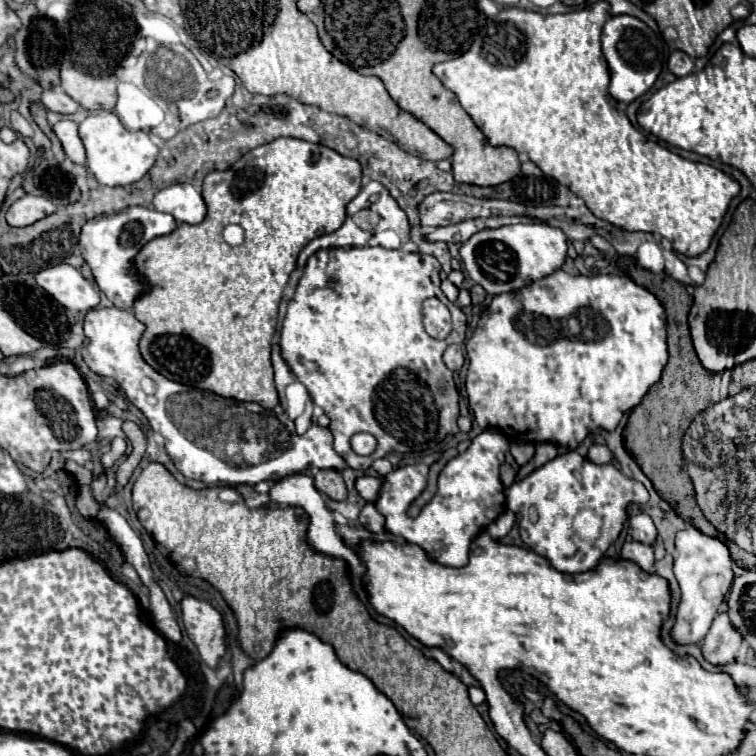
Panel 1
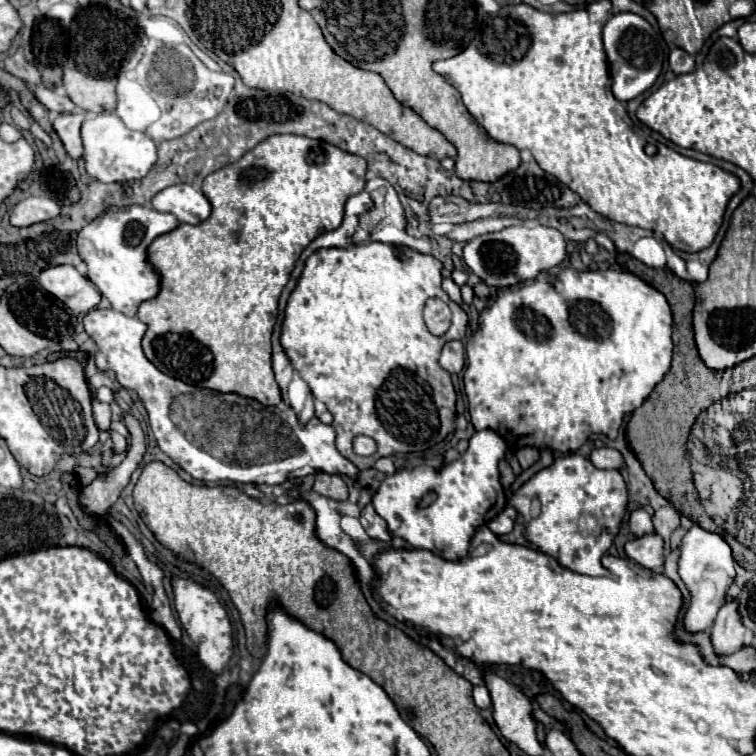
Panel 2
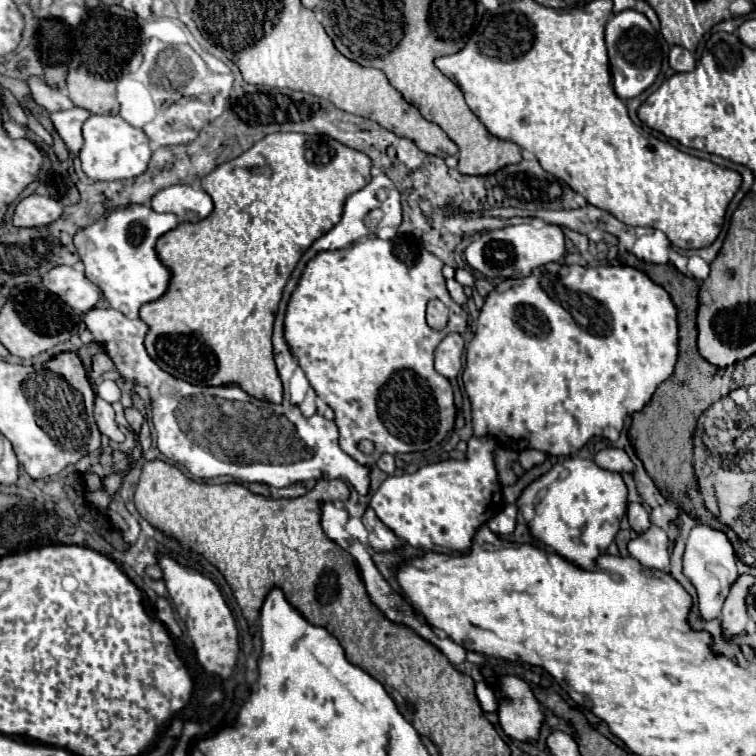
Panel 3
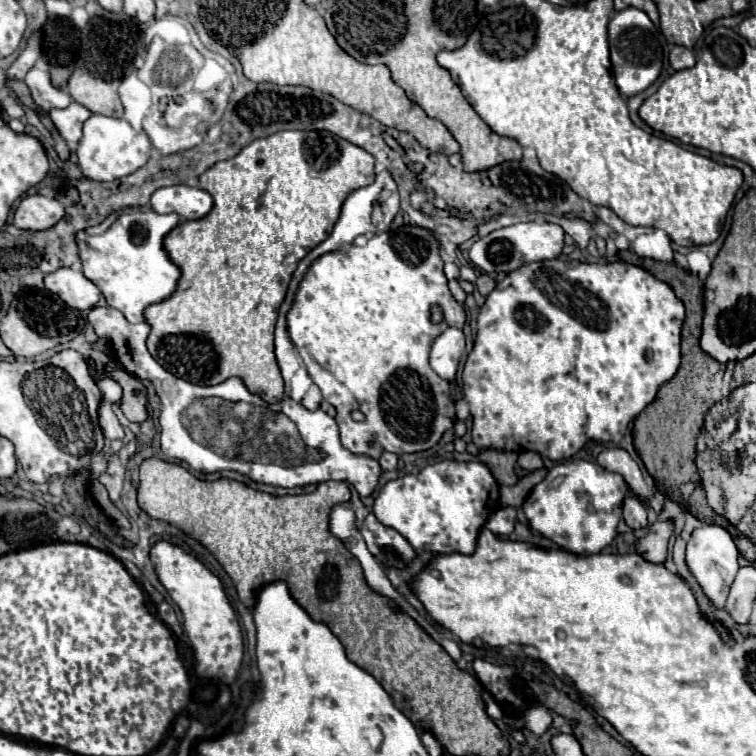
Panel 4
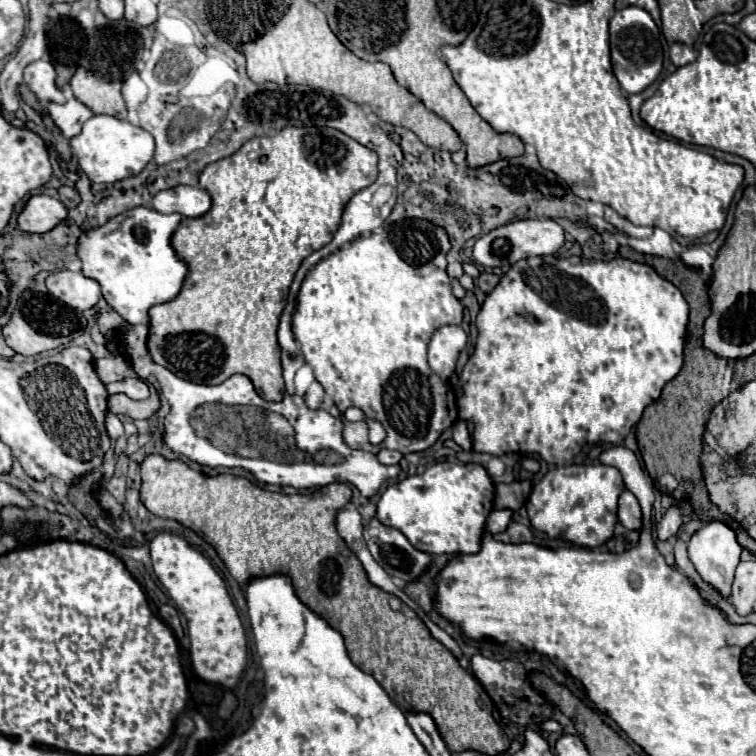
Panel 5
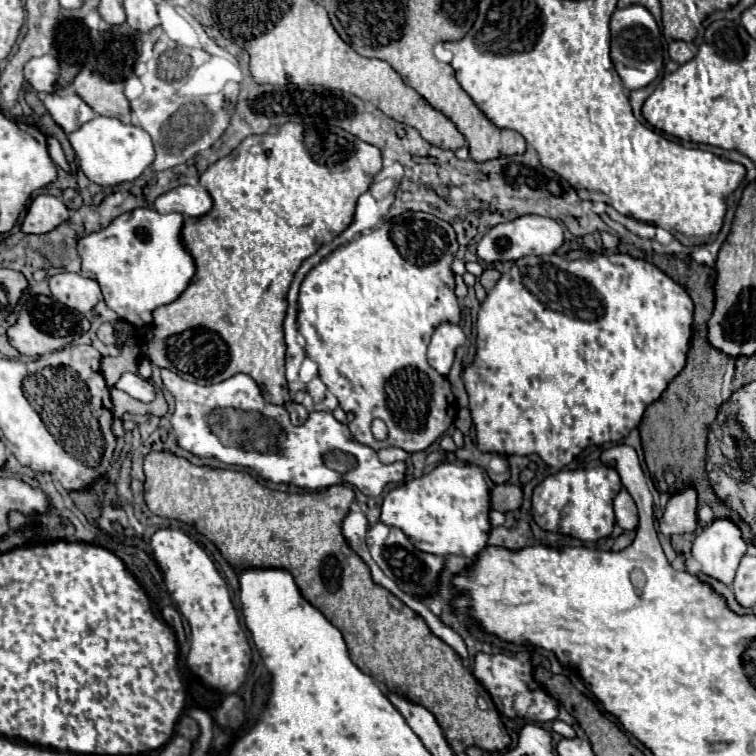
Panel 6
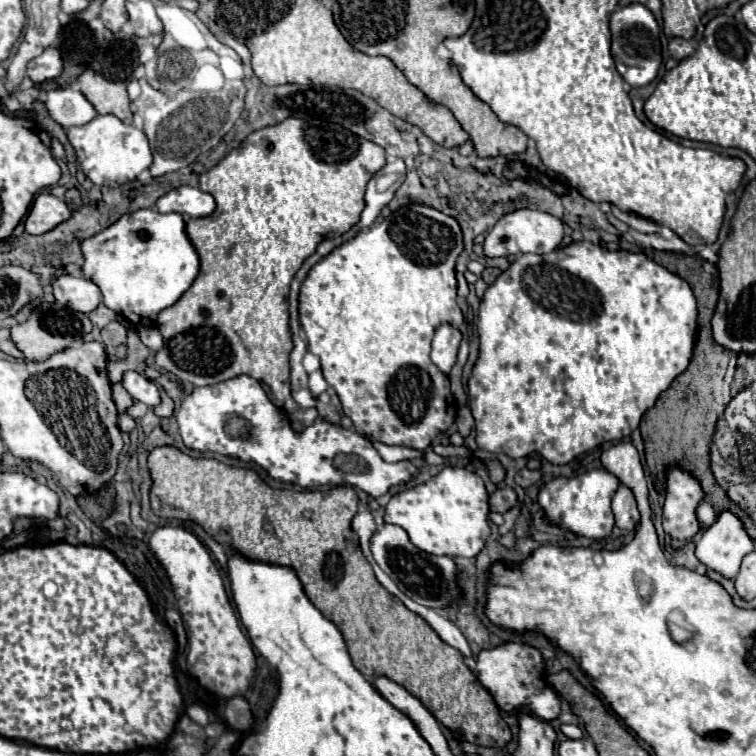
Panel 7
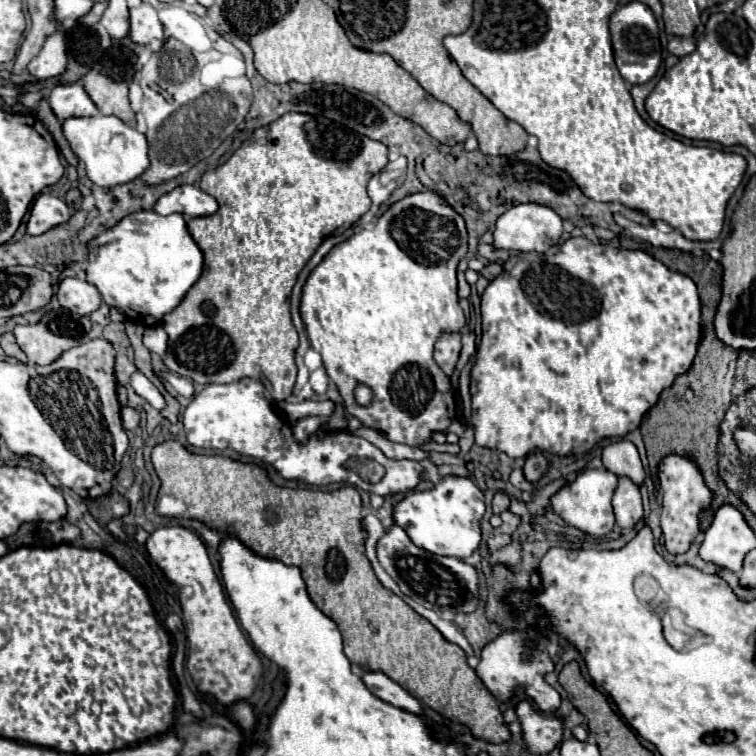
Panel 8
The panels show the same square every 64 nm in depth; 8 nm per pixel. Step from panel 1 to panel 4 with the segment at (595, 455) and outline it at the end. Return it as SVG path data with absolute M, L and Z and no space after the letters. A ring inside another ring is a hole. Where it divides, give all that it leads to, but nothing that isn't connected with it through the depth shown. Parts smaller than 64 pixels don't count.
M606 448L598 454L598 464L610 472L618 472L624 476L624 480L628 482L630 490L638 494L638 498L642 498L644 502L648 502L652 498L650 488L646 486L642 472L638 468L638 464L630 458L630 454L622 448Z

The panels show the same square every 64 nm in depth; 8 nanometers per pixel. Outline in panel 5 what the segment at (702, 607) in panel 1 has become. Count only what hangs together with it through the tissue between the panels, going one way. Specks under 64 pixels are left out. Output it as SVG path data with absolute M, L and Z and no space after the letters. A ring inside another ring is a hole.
M708 522L700 530L696 530L688 542L688 556L694 564L696 572L704 582L708 582L722 598L730 596L730 586L734 578L734 570L740 562L742 546L736 542L736 534L722 522Z

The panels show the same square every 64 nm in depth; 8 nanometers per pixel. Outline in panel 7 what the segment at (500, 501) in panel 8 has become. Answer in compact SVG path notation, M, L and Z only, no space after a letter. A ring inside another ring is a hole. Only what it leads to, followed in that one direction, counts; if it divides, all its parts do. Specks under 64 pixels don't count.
M506 486L506 488L498 488L498 490L490 496L490 510L504 514L506 510L514 508L516 502L518 502L518 496L516 496L516 492L514 492L512 488L508 488L508 486Z

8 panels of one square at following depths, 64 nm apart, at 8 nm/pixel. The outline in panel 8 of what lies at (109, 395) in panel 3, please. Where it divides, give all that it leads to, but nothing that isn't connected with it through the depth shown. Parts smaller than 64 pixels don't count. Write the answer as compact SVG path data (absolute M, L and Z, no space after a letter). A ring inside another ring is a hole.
M134 372L132 376L130 376L130 386L132 386L132 390L140 396L140 398L144 398L148 404L152 404L156 410L162 410L164 406L166 406L166 402L164 402L164 398L162 398L162 394L158 392L158 388L146 378L146 376L142 376L142 372Z

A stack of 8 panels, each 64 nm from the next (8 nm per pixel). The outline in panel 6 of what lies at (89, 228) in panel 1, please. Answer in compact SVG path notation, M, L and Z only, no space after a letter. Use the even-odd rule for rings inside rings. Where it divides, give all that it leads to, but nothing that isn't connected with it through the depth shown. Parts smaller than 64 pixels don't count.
M136 208L120 216L120 220L116 220L112 226L106 226L78 240L78 256L82 258L82 276L94 278L100 284L108 308L112 308L118 314L118 318L128 320L138 328L142 326L146 328L152 324L152 310L174 302L188 286L196 268L192 256L186 252L180 240L182 220L184 220L182 214L160 214L154 208Z

